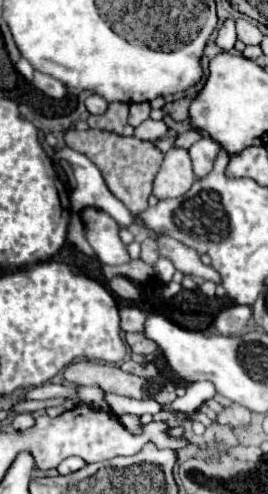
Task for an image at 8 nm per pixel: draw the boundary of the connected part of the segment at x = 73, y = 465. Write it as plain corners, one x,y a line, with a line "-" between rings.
69,457
69,459
65,459
65,461
57,467
57,471
59,471
61,475
69,475
69,473
79,471
81,467
85,467
85,461
83,461
81,457

